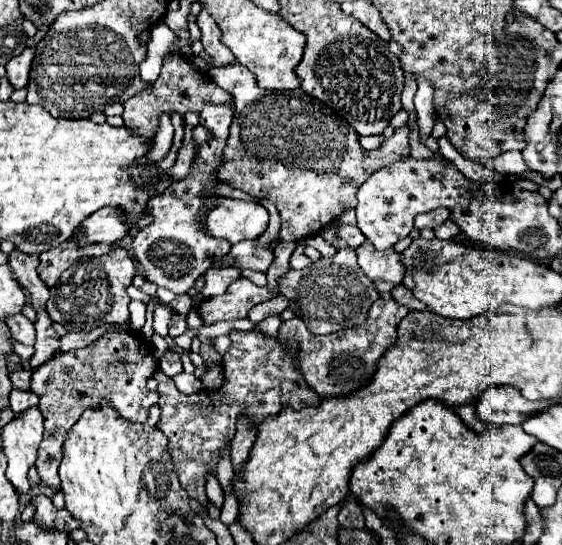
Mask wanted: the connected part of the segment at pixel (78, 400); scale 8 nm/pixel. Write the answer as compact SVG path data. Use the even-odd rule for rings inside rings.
M113 329L95 343L69 353L59 353L33 371L31 391L41 397L39 409L45 419L45 435L35 463L41 481L59 491L57 469L63 459L63 443L75 421L79 421L87 409L95 411L101 407L101 401L109 401L109 405L127 421L147 423L149 409L159 403L159 393L147 389L147 379L151 379L157 369L159 359L153 355L153 347L133 331Z

